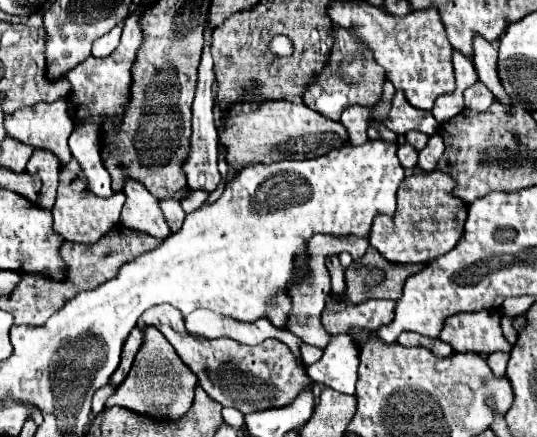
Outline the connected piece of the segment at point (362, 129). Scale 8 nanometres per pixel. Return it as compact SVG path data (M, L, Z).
M349 106L341 114L341 124L347 128L347 132L355 132L355 136L349 136L347 142L353 146L359 146L367 142L367 120L369 120L371 108L367 106Z

